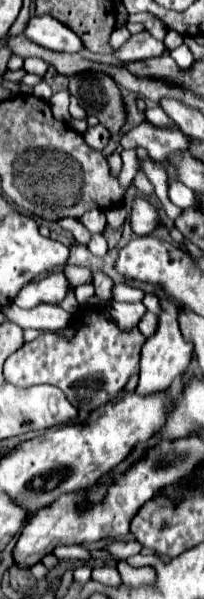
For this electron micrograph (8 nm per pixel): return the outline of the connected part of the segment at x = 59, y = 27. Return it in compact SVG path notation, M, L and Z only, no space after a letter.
M31 16L23 34L31 42L43 48L55 50L55 52L81 52L83 50L79 36L51 16Z

